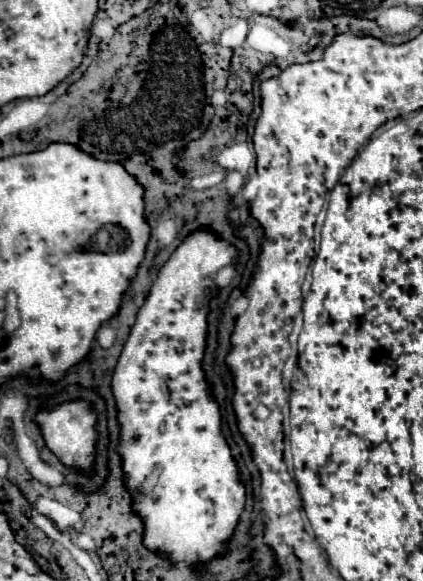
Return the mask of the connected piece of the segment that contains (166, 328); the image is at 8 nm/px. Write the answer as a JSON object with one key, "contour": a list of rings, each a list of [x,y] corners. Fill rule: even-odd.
{"contour":[[[199,229],[187,237],[161,267],[155,279],[153,303],[149,295],[149,303],[145,301],[145,305],[139,309],[137,321],[123,347],[111,383],[119,411],[117,417],[121,423],[119,455],[123,459],[127,489],[135,495],[133,509],[143,517],[145,523],[143,545],[151,551],[167,555],[175,565],[197,565],[219,557],[225,549],[225,541],[233,535],[239,515],[245,509],[245,487],[239,483],[237,465],[231,457],[229,445],[221,435],[219,407],[209,395],[209,385],[201,369],[207,337],[207,303],[213,295],[207,293],[209,281],[205,277],[215,275],[225,265],[233,265],[235,259],[235,247],[221,241],[211,231]],[[153,495],[159,495],[157,503],[151,501]]]}

